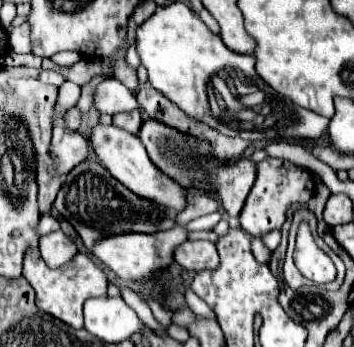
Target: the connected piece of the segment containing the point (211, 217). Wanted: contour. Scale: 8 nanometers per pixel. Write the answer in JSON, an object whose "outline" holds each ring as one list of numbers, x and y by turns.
{"outline":[[209,213,203,217,197,217,189,223,189,227,179,227,175,225,169,231,157,231,157,233,127,233,127,235,113,235,109,239,101,239,93,247,93,255,103,261,117,277,129,279,129,281,145,281,159,269,167,267,173,261,173,251,179,243,187,239,187,231,197,231,197,229,207,229,211,231,219,223,221,215,219,213]]}

